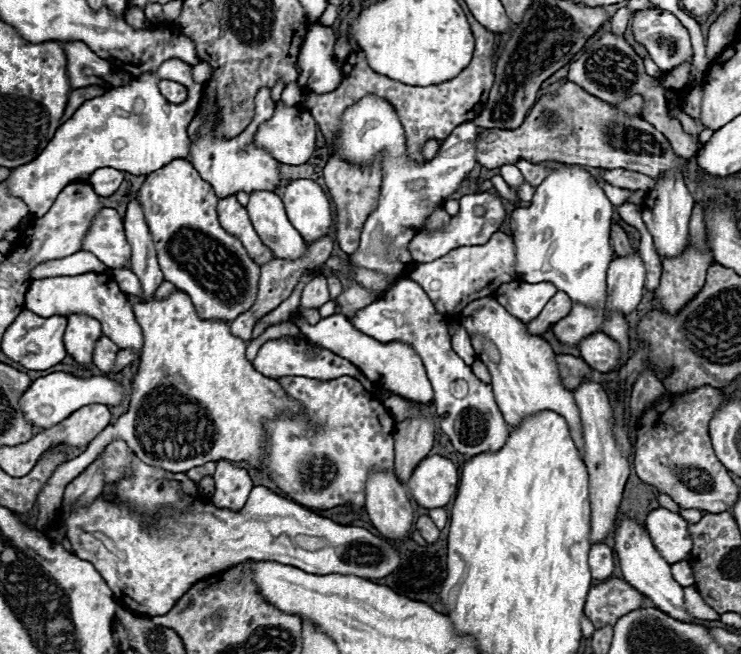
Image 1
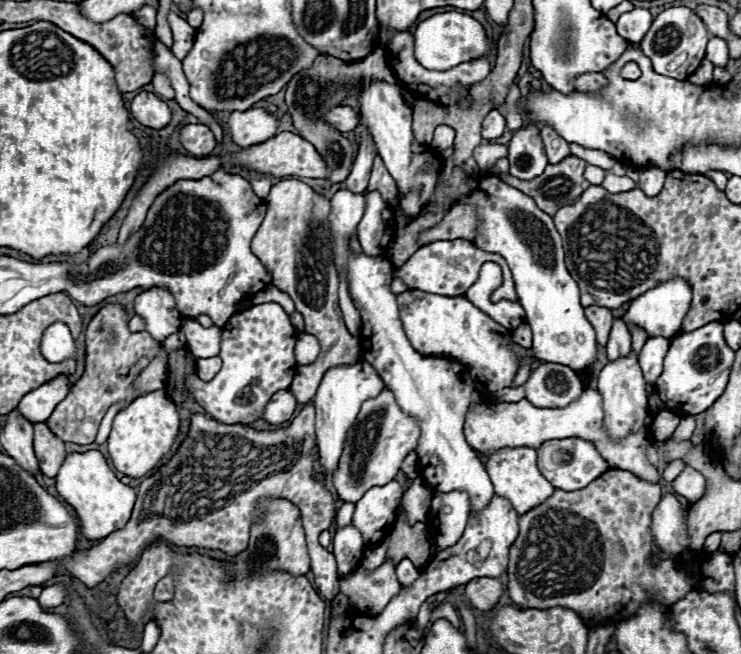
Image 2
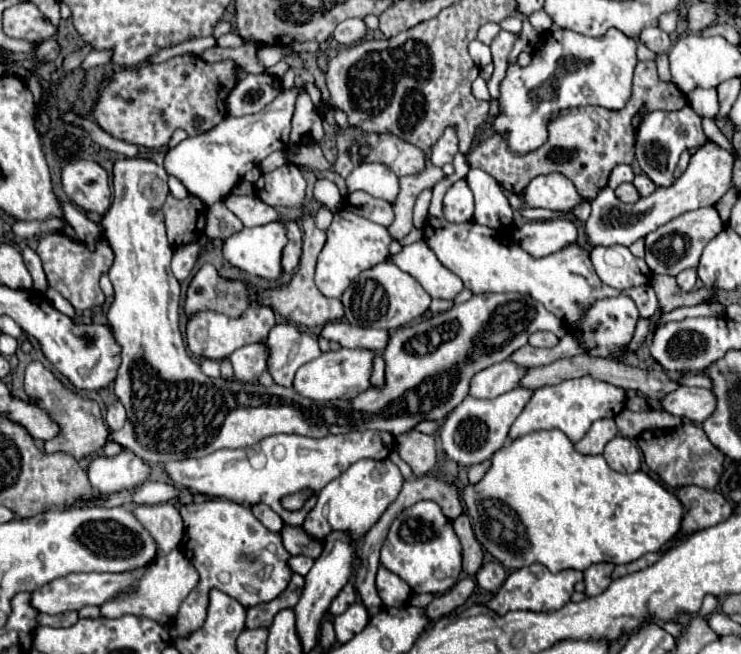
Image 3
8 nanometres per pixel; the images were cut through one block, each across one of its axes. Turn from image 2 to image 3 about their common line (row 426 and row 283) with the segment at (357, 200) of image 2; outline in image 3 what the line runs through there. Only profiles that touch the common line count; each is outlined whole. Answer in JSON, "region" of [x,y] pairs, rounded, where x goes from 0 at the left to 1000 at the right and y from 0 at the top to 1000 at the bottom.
{"region":[[[572,367],[545,376],[543,385],[526,391],[526,398],[540,413],[559,422],[583,456],[610,459],[626,440],[623,428],[588,394]]]}

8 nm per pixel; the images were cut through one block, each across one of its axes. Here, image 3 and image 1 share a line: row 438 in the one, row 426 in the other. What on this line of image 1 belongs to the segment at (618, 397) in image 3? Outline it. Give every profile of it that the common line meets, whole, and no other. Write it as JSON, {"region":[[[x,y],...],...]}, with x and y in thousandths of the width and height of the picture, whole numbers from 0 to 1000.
{"region":[[[656,453],[634,462],[621,477],[621,486],[645,541],[645,550],[650,550],[661,566],[667,609],[683,645],[688,651],[696,651],[702,648],[702,642],[707,642],[707,636],[715,636],[729,627],[748,627],[764,639],[772,670],[783,694],[788,694],[780,624],[775,618],[772,599],[756,587],[745,529],[729,511],[715,511],[710,495],[702,492],[688,477],[683,477],[683,471],[672,465],[667,453]]]}

